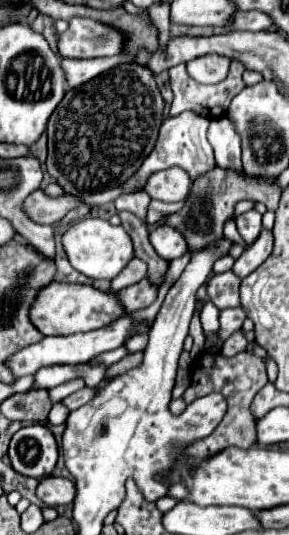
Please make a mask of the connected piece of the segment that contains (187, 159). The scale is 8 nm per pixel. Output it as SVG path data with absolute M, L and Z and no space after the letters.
M183 112L175 118L165 118L165 122L159 130L159 138L157 138L157 144L155 144L153 152L149 154L149 158L143 162L143 166L139 168L139 172L131 180L127 180L119 188L105 188L105 190L99 190L99 192L93 192L93 194L78 194L77 197L90 206L111 203L119 194L127 194L127 192L133 192L135 188L143 188L147 178L153 172L165 170L165 168L171 168L171 166L181 166L183 170L189 172L191 180L195 180L199 174L207 172L215 166L213 148L207 142L207 128L209 128L209 118L205 118L201 114L195 114L195 112Z

